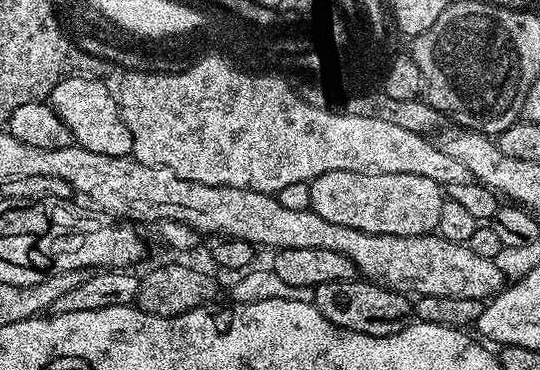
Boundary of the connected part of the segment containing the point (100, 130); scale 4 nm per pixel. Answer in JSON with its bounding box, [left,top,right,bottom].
[49,77,133,157]

